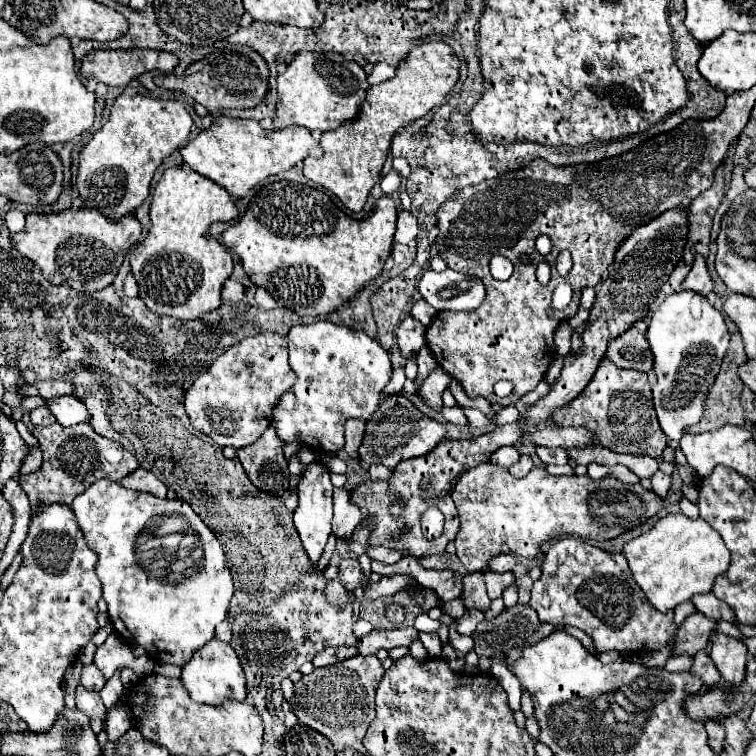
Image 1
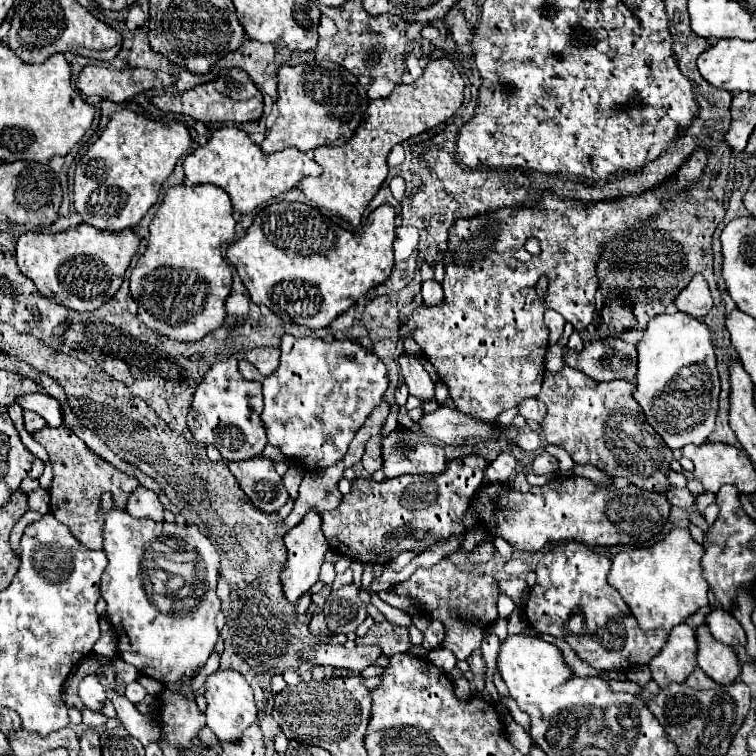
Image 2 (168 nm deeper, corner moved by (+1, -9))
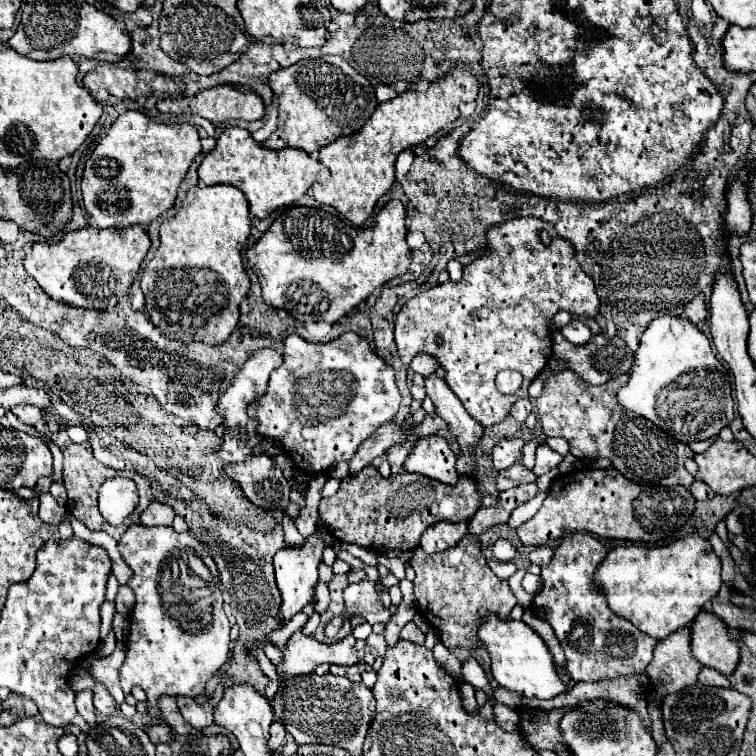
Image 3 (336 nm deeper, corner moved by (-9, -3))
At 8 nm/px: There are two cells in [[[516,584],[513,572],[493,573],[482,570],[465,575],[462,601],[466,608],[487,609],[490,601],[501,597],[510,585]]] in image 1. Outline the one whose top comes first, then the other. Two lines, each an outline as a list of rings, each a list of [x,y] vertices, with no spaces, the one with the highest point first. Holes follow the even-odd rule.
[[[484,570],[464,576],[462,594],[462,601],[466,608],[489,608],[491,600],[486,592]]]
[[[484,570],[484,580],[489,600],[501,597],[502,593],[507,590],[510,585],[516,584],[516,577],[513,572],[496,574],[491,571]]]

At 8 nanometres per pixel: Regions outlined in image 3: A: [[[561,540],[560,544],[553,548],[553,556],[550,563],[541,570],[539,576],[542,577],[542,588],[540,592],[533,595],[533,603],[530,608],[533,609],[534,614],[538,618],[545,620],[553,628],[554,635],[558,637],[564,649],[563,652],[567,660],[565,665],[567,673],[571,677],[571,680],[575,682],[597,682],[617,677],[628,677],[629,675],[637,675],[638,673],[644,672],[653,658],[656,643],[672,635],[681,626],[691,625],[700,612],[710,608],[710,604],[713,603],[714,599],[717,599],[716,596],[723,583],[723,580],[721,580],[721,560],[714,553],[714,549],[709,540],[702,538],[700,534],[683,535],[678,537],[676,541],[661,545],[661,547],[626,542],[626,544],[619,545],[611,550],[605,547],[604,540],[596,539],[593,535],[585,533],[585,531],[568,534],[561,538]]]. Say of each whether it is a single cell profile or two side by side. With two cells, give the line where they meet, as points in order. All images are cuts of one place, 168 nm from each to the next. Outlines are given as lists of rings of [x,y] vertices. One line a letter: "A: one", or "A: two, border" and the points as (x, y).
A: two, border (609, 550), (594, 575), (595, 582), (606, 594), (607, 605), (658, 641)

